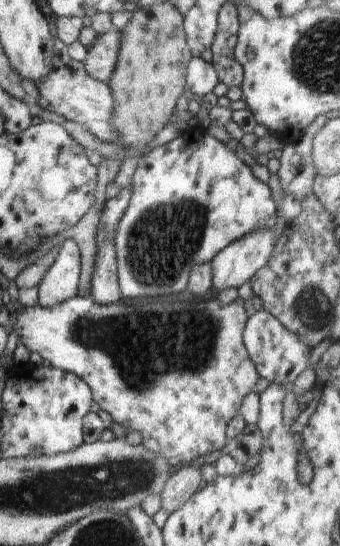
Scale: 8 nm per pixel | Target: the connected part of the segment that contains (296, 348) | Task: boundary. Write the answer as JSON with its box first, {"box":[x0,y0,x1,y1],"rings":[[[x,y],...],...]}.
{"box":[243,311,312,384],"rings":[[[256,311],[247,318],[243,330],[243,343],[256,372],[269,383],[292,384],[296,377],[308,366],[308,354],[312,349],[300,342],[297,334],[291,333],[276,320],[272,313]]]}

